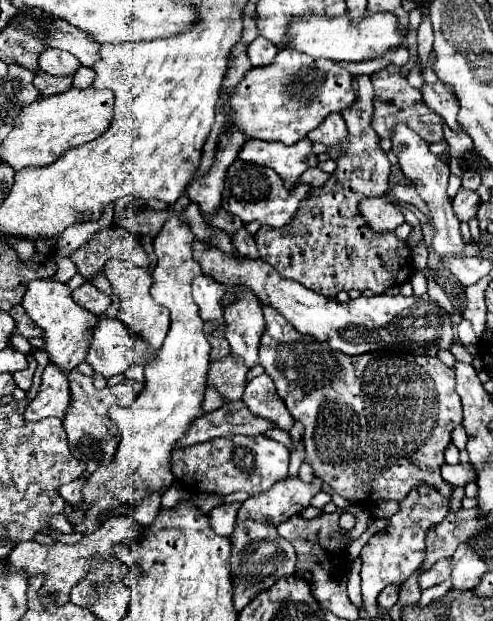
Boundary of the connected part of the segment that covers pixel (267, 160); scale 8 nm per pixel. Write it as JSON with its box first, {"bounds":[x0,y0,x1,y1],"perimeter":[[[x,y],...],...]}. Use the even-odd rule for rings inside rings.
{"bounds":[238,139,312,189],"perimeter":[[[248,139],[238,157],[242,161],[274,169],[282,177],[286,189],[292,189],[298,183],[298,177],[310,167],[308,165],[310,153],[312,153],[312,143],[308,139],[300,139],[294,145]]]}

